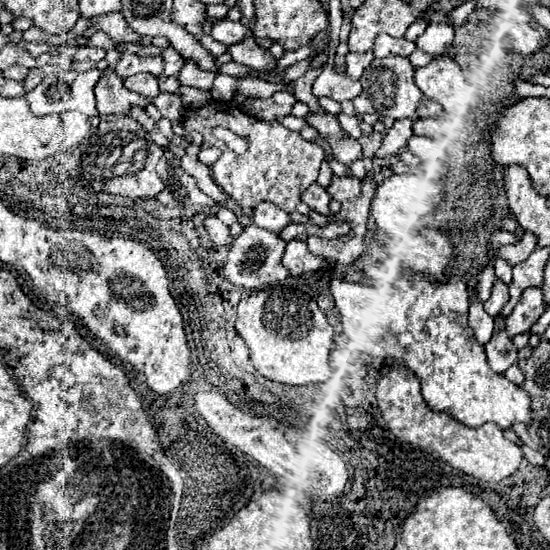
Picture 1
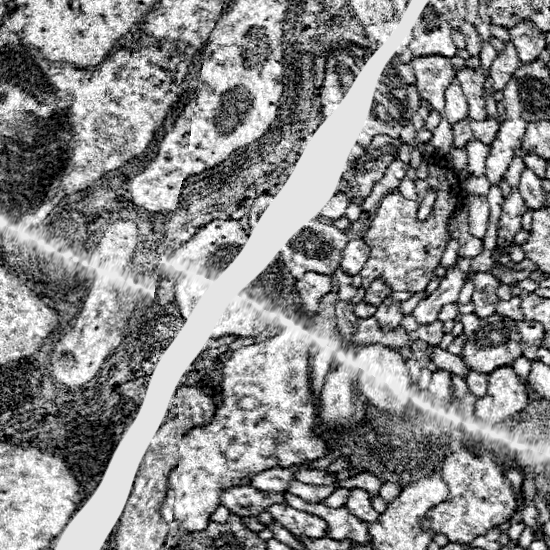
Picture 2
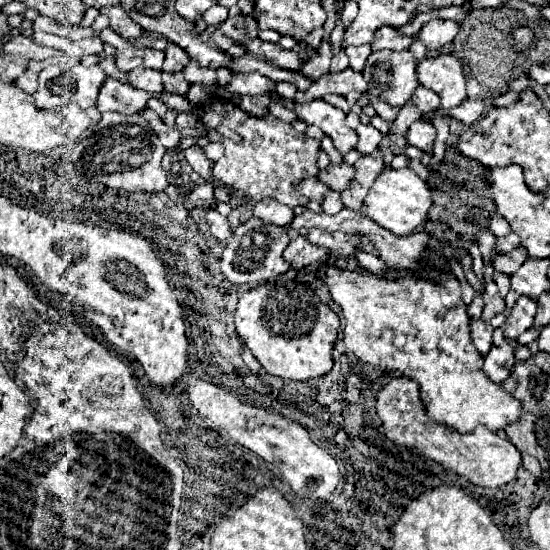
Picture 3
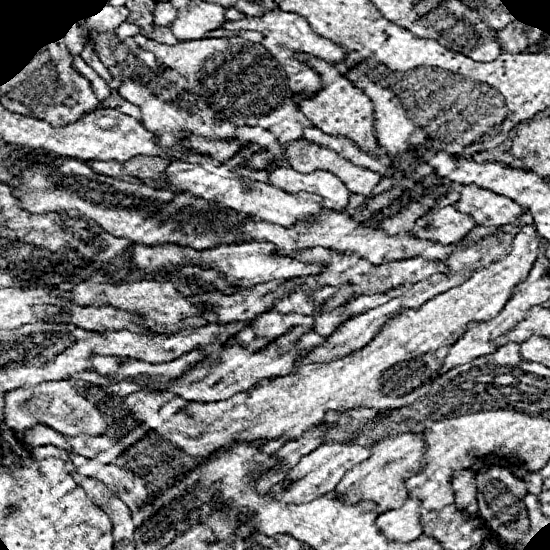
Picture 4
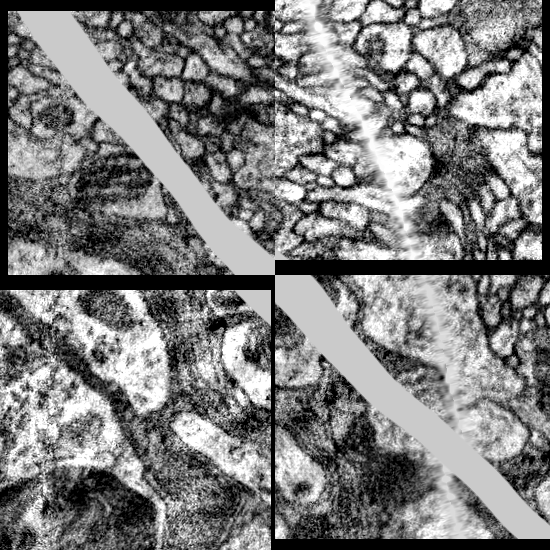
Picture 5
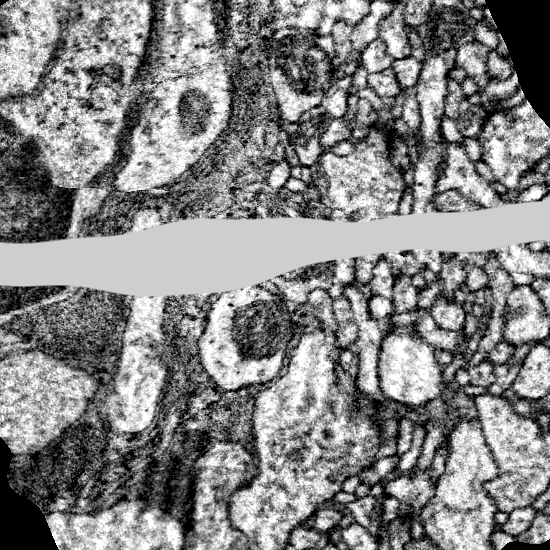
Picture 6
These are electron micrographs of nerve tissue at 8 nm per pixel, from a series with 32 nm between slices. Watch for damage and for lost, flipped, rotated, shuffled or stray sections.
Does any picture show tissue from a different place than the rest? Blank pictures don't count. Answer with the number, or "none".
4

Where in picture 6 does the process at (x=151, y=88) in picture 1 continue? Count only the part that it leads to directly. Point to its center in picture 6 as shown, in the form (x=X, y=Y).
(x=375, y=58)

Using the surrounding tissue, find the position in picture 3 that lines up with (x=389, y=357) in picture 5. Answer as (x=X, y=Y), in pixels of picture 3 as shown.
(x=375, y=372)

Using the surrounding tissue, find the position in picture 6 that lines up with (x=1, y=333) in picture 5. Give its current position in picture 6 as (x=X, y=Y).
(x=124, y=44)

